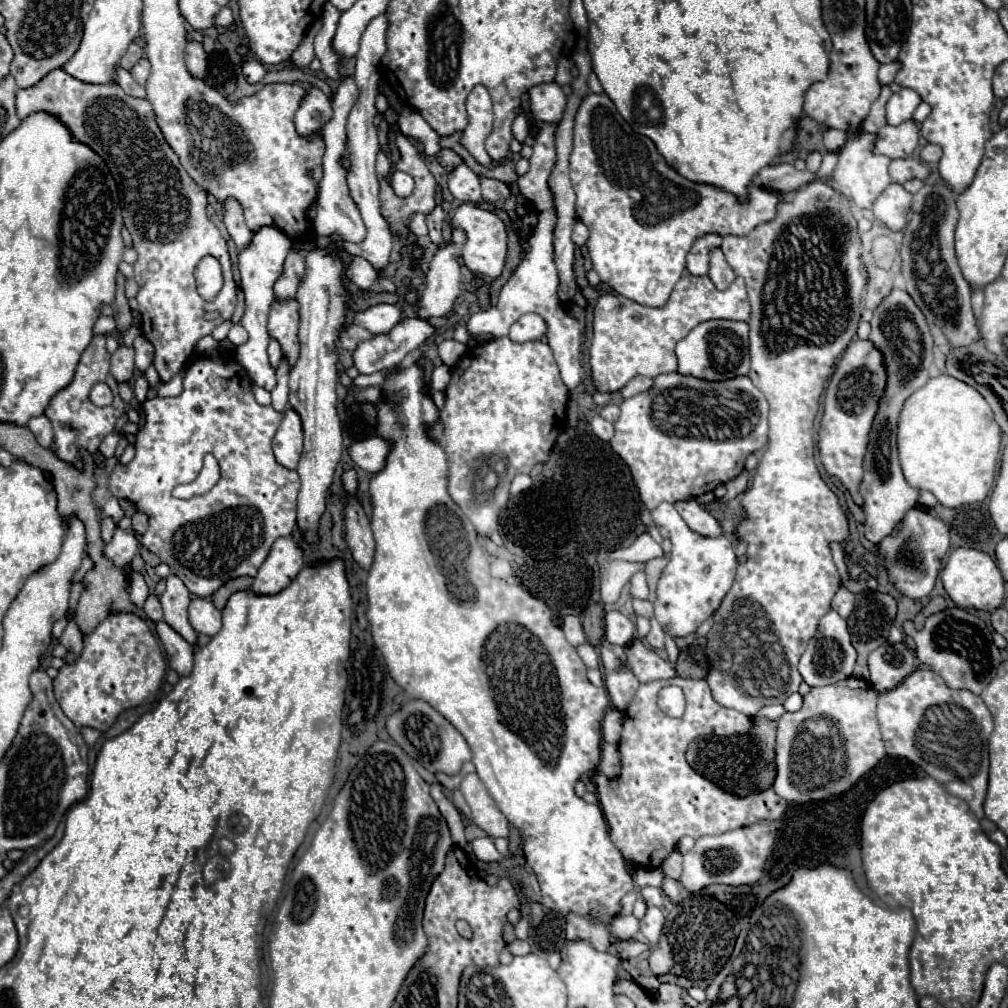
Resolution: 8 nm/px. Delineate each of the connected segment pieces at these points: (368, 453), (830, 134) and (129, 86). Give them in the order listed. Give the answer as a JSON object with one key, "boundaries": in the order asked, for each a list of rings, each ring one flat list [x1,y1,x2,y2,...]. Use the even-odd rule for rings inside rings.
{"boundaries":[[[377,435,369,437,369,439,355,441,349,445,351,459,357,463,357,467,361,467,369,473,377,473,383,469,387,453,389,453,389,443]],[[825,129,825,133,823,133,825,149,831,151,831,153,839,151,845,141,847,141,847,135,843,131,839,131,839,129]],[[117,67,117,69,115,69,115,81,117,81,117,83,123,87,123,91,125,91,127,95,131,95,131,97,145,97,145,95,147,95,147,93,145,93,145,87,139,87,127,69]]]}

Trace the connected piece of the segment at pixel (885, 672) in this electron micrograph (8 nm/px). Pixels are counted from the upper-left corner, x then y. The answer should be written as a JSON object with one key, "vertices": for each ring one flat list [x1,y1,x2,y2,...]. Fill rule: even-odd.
{"vertices":[[883,643,869,655,871,687,877,693,891,691,915,669,915,655,905,643]]}

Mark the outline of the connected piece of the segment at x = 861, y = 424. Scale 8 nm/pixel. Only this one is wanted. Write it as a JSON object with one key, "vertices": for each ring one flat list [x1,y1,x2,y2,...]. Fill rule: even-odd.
{"vertices":[[855,339,845,349,825,393,823,419,819,429,821,463,829,475,839,477,839,481,849,489,857,505,863,503,863,499,859,499,859,483,863,479,863,457,867,449,867,437,879,407,879,399,885,393,885,383,887,383,887,371,883,353,871,341]]}

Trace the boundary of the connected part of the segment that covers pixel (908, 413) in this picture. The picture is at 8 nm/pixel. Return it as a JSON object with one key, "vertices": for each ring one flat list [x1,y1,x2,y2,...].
{"vertices":[[947,373,931,377,925,387,915,391,905,401,897,427,899,463,911,487,931,491,937,497,937,501,945,507,969,505,987,497,995,479,995,463,1001,447,1001,429,995,423,989,403,983,399,979,391]]}

